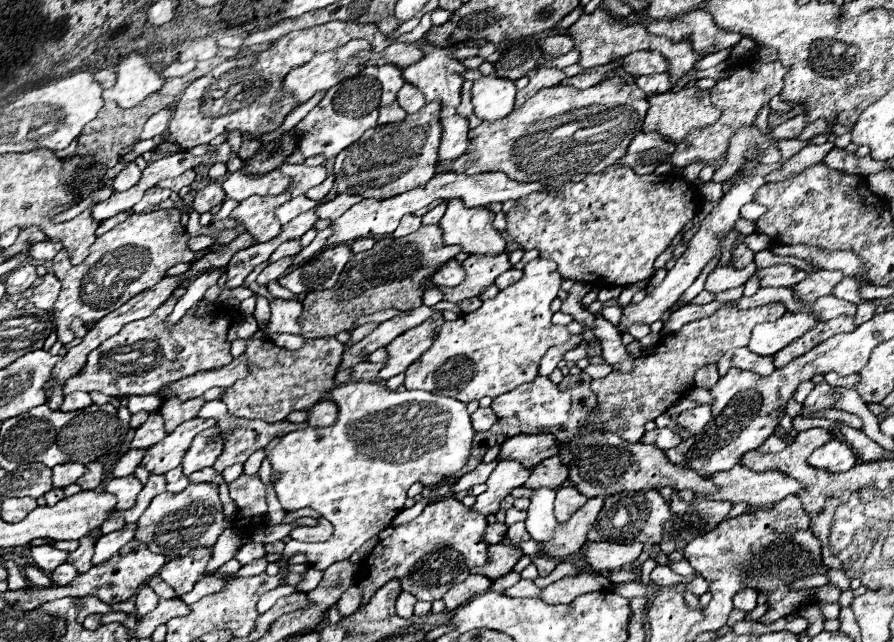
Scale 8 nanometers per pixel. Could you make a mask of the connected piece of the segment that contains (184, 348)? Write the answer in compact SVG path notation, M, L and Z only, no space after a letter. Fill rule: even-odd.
M168 298L152 316L128 322L116 336L102 342L96 350L90 352L84 370L78 376L72 376L62 386L62 394L68 396L76 390L82 392L102 392L106 396L132 396L132 394L156 394L164 386L178 382L186 376L192 376L200 370L212 370L226 366L230 356L230 344L226 342L226 332L236 318L226 308L218 306L212 314L204 318L194 316L194 308L176 328L164 328L164 318L172 312L176 298Z

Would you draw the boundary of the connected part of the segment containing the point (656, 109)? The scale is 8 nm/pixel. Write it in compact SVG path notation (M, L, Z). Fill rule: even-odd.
M682 88L680 92L656 92L648 96L650 108L644 118L642 132L660 132L668 142L680 144L692 130L704 128L714 124L720 118L720 110L710 102L710 92L708 90L698 90L698 88Z

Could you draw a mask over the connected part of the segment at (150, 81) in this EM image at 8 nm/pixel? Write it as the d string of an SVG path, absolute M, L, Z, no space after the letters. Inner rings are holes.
M136 52L122 58L118 64L118 82L114 88L104 90L104 100L114 100L120 108L132 108L140 104L150 94L158 92L164 84L164 78L158 76L148 62Z

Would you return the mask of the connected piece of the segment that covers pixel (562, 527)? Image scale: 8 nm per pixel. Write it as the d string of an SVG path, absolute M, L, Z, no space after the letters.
M606 496L588 498L588 502L582 508L578 508L568 522L562 522L556 526L554 540L550 540L550 544L542 544L542 550L548 556L558 560L564 560L570 554L574 554L586 542L588 528L594 524L596 516L600 514L604 500Z

